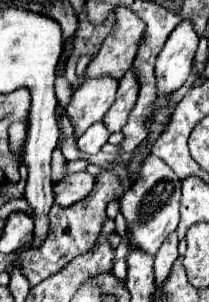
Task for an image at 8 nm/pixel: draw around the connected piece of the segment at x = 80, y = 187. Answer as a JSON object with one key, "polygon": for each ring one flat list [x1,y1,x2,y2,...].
{"polygon":[[88,172,68,174,64,180,54,184,54,204,66,208,76,204,78,200,86,198,94,186,94,176]]}

